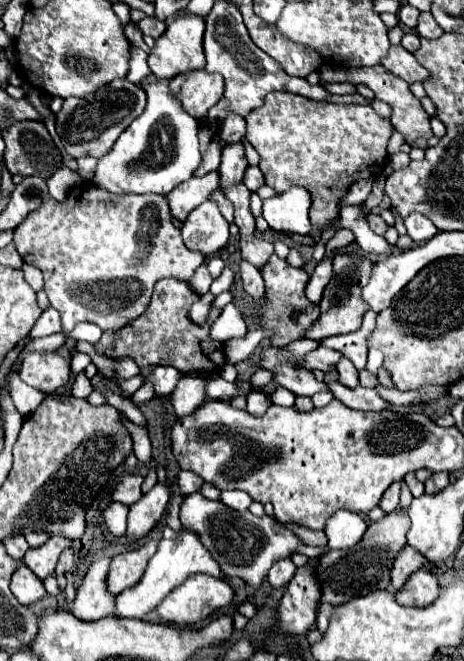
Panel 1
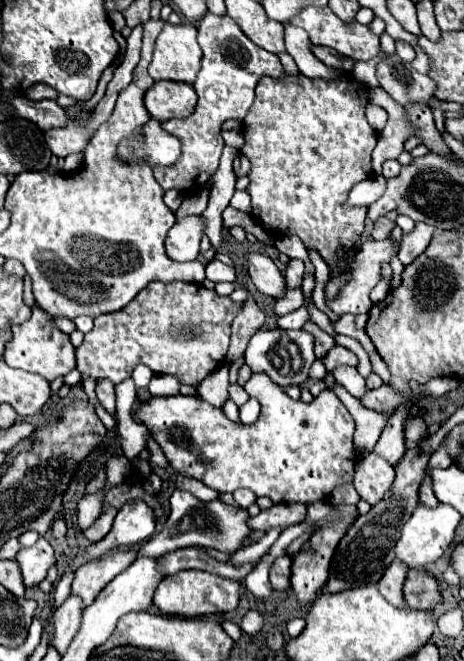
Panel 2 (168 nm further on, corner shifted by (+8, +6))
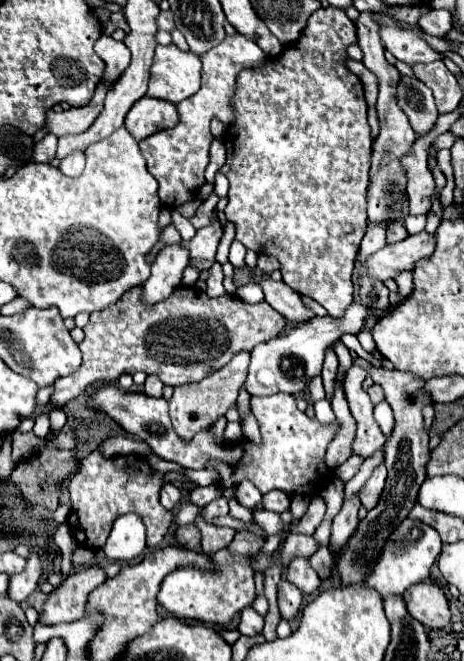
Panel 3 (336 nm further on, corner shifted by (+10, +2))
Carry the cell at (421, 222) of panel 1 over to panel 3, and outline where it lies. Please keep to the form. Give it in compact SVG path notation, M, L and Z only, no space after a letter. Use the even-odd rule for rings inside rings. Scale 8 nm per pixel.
M418 215L418 217L406 217L406 219L404 219L404 227L408 229L410 235L424 231L424 225L426 225L426 217L424 217L424 215Z

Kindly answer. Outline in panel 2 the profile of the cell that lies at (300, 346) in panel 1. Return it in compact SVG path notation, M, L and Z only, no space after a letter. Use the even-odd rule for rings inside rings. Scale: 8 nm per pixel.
M260 329L252 335L248 349L244 353L246 365L254 373L266 373L276 385L280 387L292 387L292 385L302 385L308 379L308 369L314 363L314 339L308 337L304 329Z

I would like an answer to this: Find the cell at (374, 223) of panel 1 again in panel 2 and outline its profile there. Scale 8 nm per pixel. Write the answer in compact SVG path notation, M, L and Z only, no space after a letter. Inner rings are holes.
M380 217L374 225L372 225L372 239L376 241L382 241L382 239L388 239L390 231L396 227L396 223L388 221L386 217Z

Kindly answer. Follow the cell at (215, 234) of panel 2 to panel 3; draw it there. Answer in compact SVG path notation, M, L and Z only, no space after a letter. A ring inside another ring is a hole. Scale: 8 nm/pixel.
M216 221L214 225L198 229L190 241L182 241L182 247L190 253L190 265L196 267L198 271L212 267L220 237L222 237L222 227Z

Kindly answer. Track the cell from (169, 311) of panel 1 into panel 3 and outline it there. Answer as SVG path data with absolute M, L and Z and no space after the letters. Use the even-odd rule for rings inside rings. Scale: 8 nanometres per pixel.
M178 287L172 297L144 307L140 303L140 289L130 289L124 293L120 301L110 305L108 309L96 311L90 315L90 323L84 327L86 339L80 343L82 351L82 365L76 373L68 377L60 377L54 381L54 393L50 397L50 409L62 409L70 399L82 395L88 387L98 387L104 383L116 383L124 373L144 371L146 375L158 375L162 383L176 387L184 383L194 383L204 379L206 375L214 373L216 369L224 367L236 353L250 351L254 345L274 339L286 327L286 319L272 309L266 301L250 305L238 299L236 295L222 295L222 297L208 297L202 289L196 287Z

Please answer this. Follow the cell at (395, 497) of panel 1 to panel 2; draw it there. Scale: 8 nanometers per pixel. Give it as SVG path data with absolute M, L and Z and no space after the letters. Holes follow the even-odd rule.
M368 453L358 463L358 473L354 477L354 487L358 495L368 501L370 505L376 505L386 491L390 491L394 483L394 467L378 457L376 453Z

